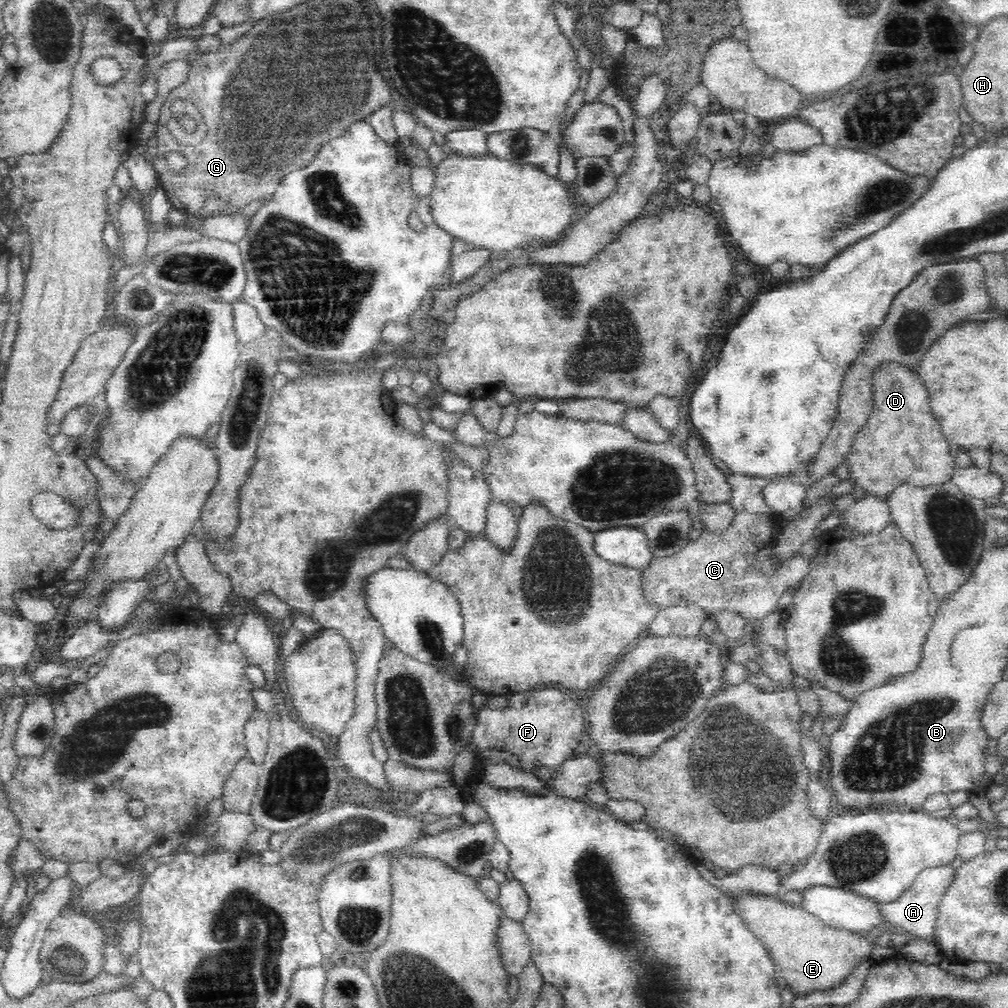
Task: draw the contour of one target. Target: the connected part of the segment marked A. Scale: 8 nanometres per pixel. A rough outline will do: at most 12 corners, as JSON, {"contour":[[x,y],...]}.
{"contour":[[956,868],[922,870],[878,927],[931,938],[938,901]]}

